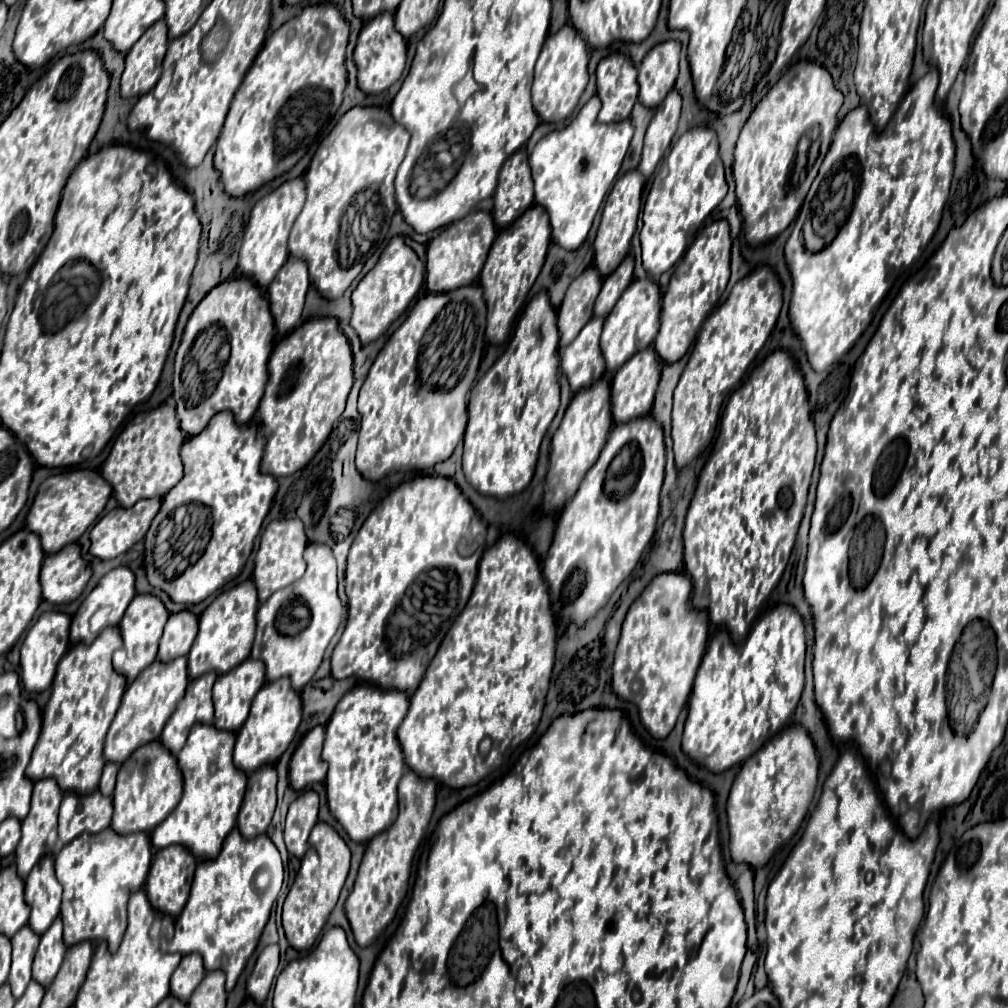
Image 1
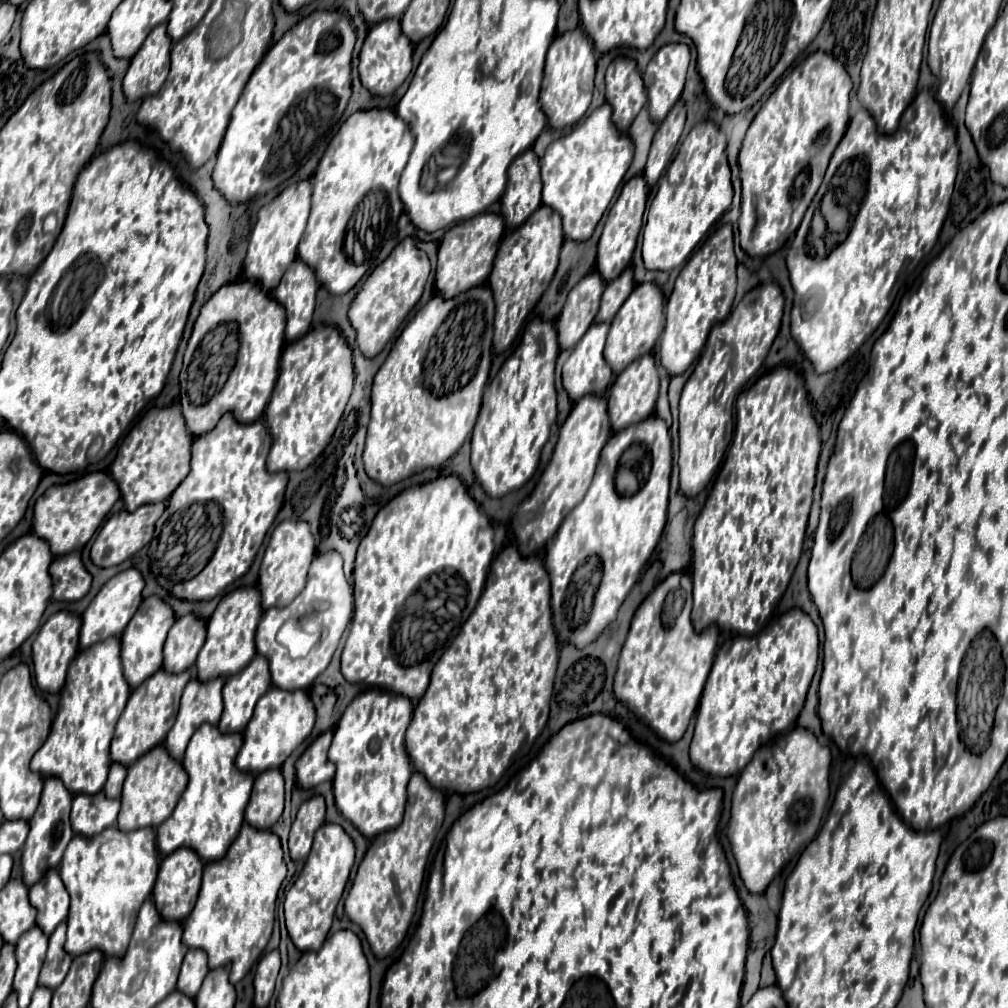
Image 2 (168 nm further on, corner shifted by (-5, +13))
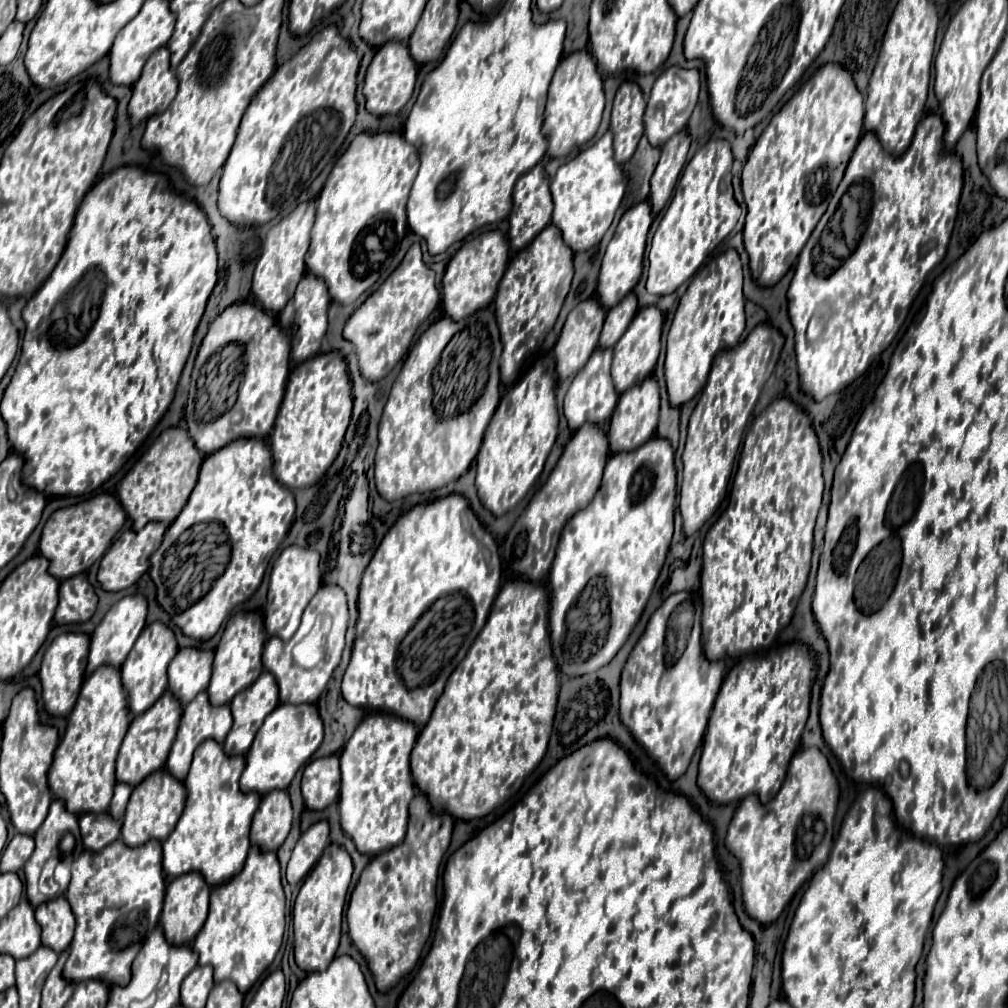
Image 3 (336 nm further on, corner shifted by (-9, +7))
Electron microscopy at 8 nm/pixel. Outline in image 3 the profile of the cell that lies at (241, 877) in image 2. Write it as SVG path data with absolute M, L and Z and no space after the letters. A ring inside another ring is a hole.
M252 845L244 869L226 883L212 887L208 919L192 943L200 957L198 963L214 967L216 983L230 979L240 993L246 993L256 983L282 945L284 901L276 853Z

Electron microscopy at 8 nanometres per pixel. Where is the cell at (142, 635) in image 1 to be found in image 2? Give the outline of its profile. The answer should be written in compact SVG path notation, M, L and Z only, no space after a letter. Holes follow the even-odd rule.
M148 597L142 601L140 611L136 611L126 631L122 633L122 669L130 689L140 687L140 683L144 683L162 667L162 649L172 623L174 623L174 613L170 605L166 605L160 597Z

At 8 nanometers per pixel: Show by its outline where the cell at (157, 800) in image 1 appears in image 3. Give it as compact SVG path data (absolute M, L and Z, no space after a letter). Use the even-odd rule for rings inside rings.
M164 767L158 769L156 773L150 773L140 785L132 789L126 815L122 821L122 841L130 847L142 845L150 839L164 841L168 833L174 829L176 821L180 819L184 811L184 803L186 803L186 787L182 781L172 777Z

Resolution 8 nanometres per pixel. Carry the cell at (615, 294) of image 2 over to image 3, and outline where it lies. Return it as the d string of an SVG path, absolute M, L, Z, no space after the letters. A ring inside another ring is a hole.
M628 293L618 305L614 305L612 309L608 309L606 321L604 321L604 329L600 335L600 347L614 347L616 341L624 335L624 331L628 329L632 317L638 311L638 301L634 293Z

